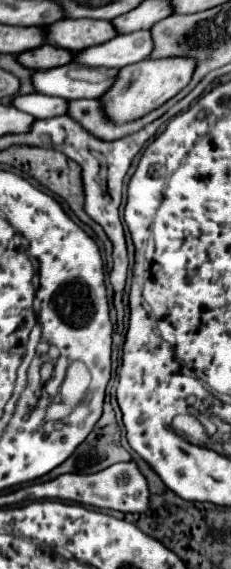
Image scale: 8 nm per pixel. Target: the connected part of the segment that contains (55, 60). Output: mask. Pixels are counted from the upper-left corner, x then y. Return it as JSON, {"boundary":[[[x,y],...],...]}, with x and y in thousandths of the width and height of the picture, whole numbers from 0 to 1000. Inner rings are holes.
{"boundary":[[[186,77],[160,88],[126,88],[74,98],[74,105],[143,123],[212,123],[212,120],[247,120],[247,116],[281,116],[316,109],[316,91],[307,88],[273,88],[255,81],[229,77]]]}

